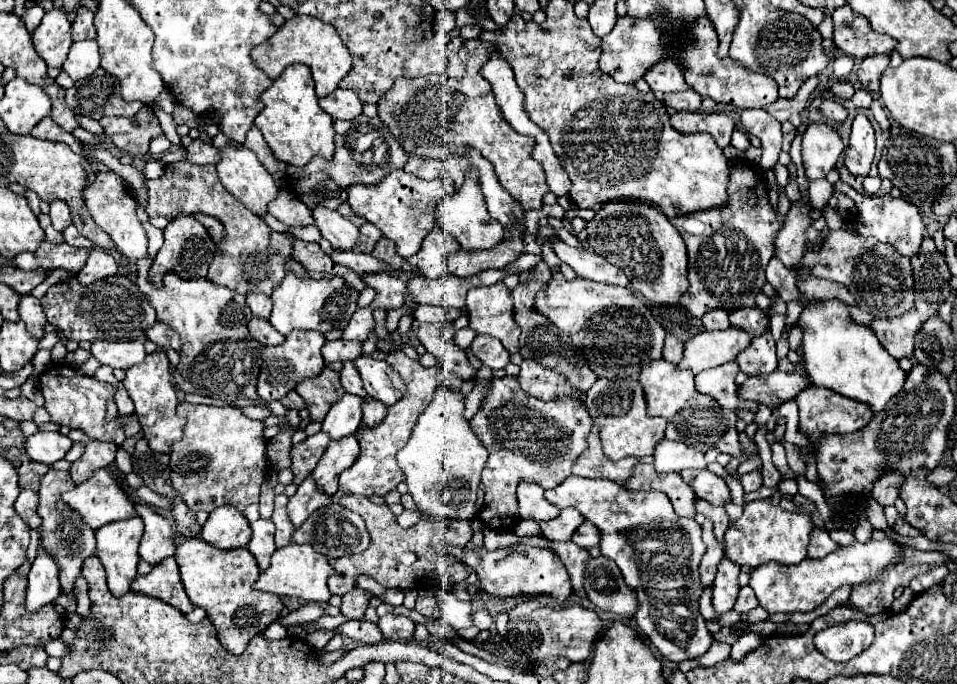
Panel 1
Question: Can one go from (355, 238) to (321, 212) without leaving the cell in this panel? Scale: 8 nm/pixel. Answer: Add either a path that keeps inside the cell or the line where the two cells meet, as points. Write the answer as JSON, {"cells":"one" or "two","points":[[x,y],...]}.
{"cells":"one","points":[[340,225]]}

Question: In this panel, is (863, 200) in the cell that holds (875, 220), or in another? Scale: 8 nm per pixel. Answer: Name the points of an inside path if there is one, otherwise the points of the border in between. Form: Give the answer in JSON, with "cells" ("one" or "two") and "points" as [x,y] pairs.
{"cells":"one","points":[[867,209]]}

